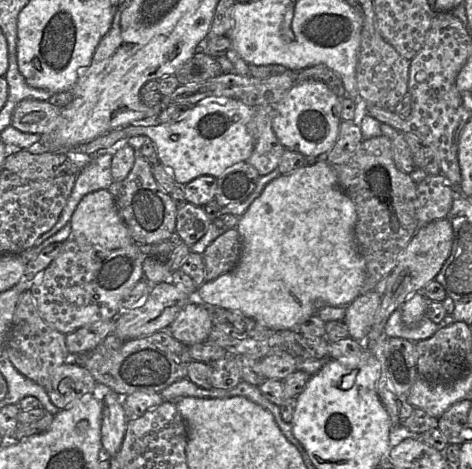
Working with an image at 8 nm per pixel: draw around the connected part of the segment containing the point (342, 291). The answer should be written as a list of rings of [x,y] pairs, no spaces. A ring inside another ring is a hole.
[[[325,157],[268,183],[239,218],[236,230],[241,252],[236,266],[197,288],[196,298],[209,308],[239,312],[273,330],[292,330],[325,306],[348,306],[360,295],[366,264],[355,239],[356,206],[339,185]]]

